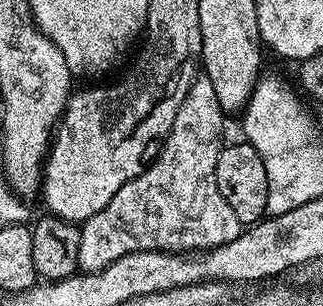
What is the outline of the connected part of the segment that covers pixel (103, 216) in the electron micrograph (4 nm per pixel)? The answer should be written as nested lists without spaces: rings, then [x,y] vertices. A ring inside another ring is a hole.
[[[195,77],[154,161],[140,176],[124,184],[103,210],[81,223],[79,271],[102,270],[125,254],[142,250],[207,252],[242,234],[242,222],[236,220],[220,196],[220,188],[216,188],[214,169],[224,145],[222,117],[216,88],[206,77]]]

